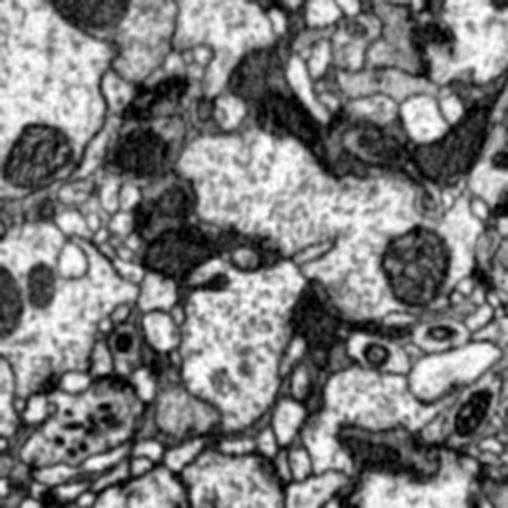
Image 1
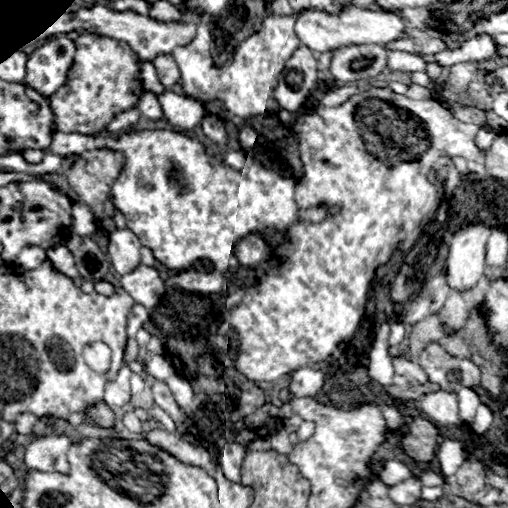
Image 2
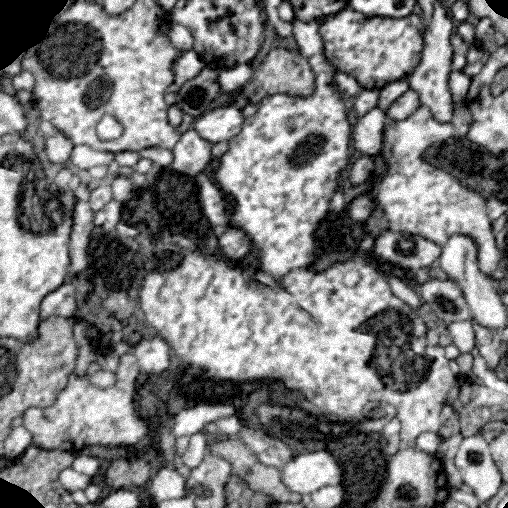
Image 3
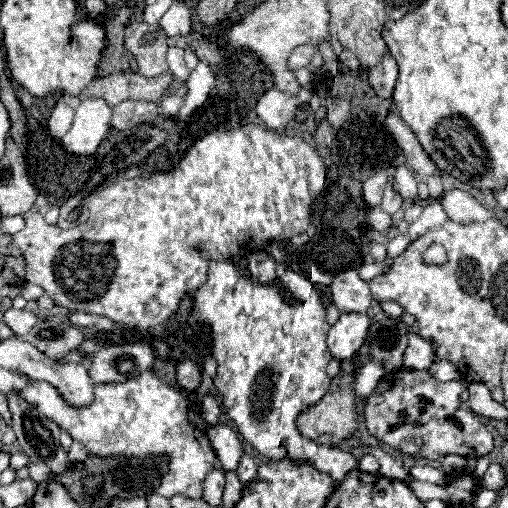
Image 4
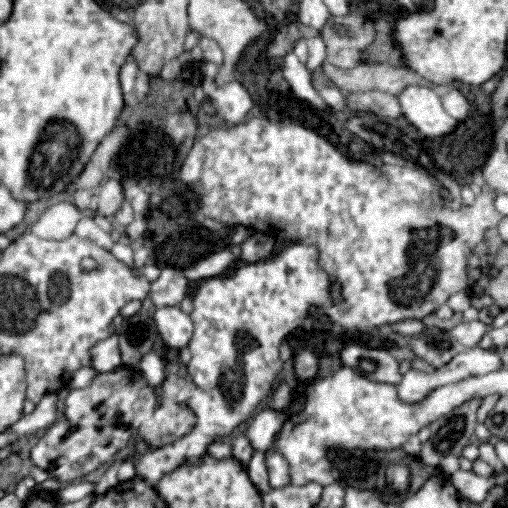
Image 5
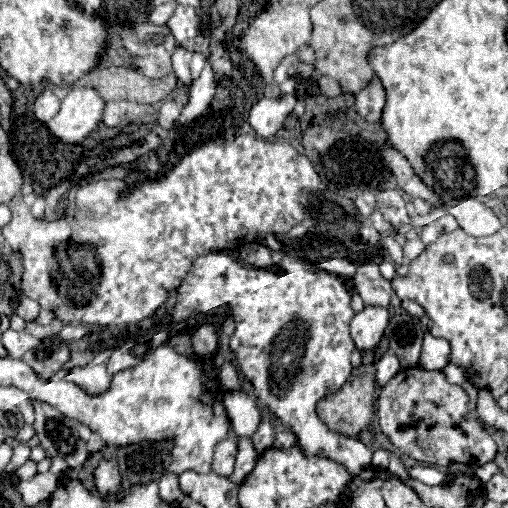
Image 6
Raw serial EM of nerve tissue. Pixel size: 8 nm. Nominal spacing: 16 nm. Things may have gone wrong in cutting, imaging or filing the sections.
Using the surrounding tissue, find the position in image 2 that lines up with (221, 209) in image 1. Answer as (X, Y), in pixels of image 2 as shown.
(258, 313)

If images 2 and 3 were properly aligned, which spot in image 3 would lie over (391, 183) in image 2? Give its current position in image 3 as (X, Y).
(352, 369)

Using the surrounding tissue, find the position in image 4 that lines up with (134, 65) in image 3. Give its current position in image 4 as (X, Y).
(459, 320)

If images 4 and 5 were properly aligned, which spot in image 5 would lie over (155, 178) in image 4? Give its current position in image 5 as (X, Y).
(368, 166)

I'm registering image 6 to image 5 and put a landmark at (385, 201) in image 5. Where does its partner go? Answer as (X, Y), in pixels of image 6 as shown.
(125, 217)

